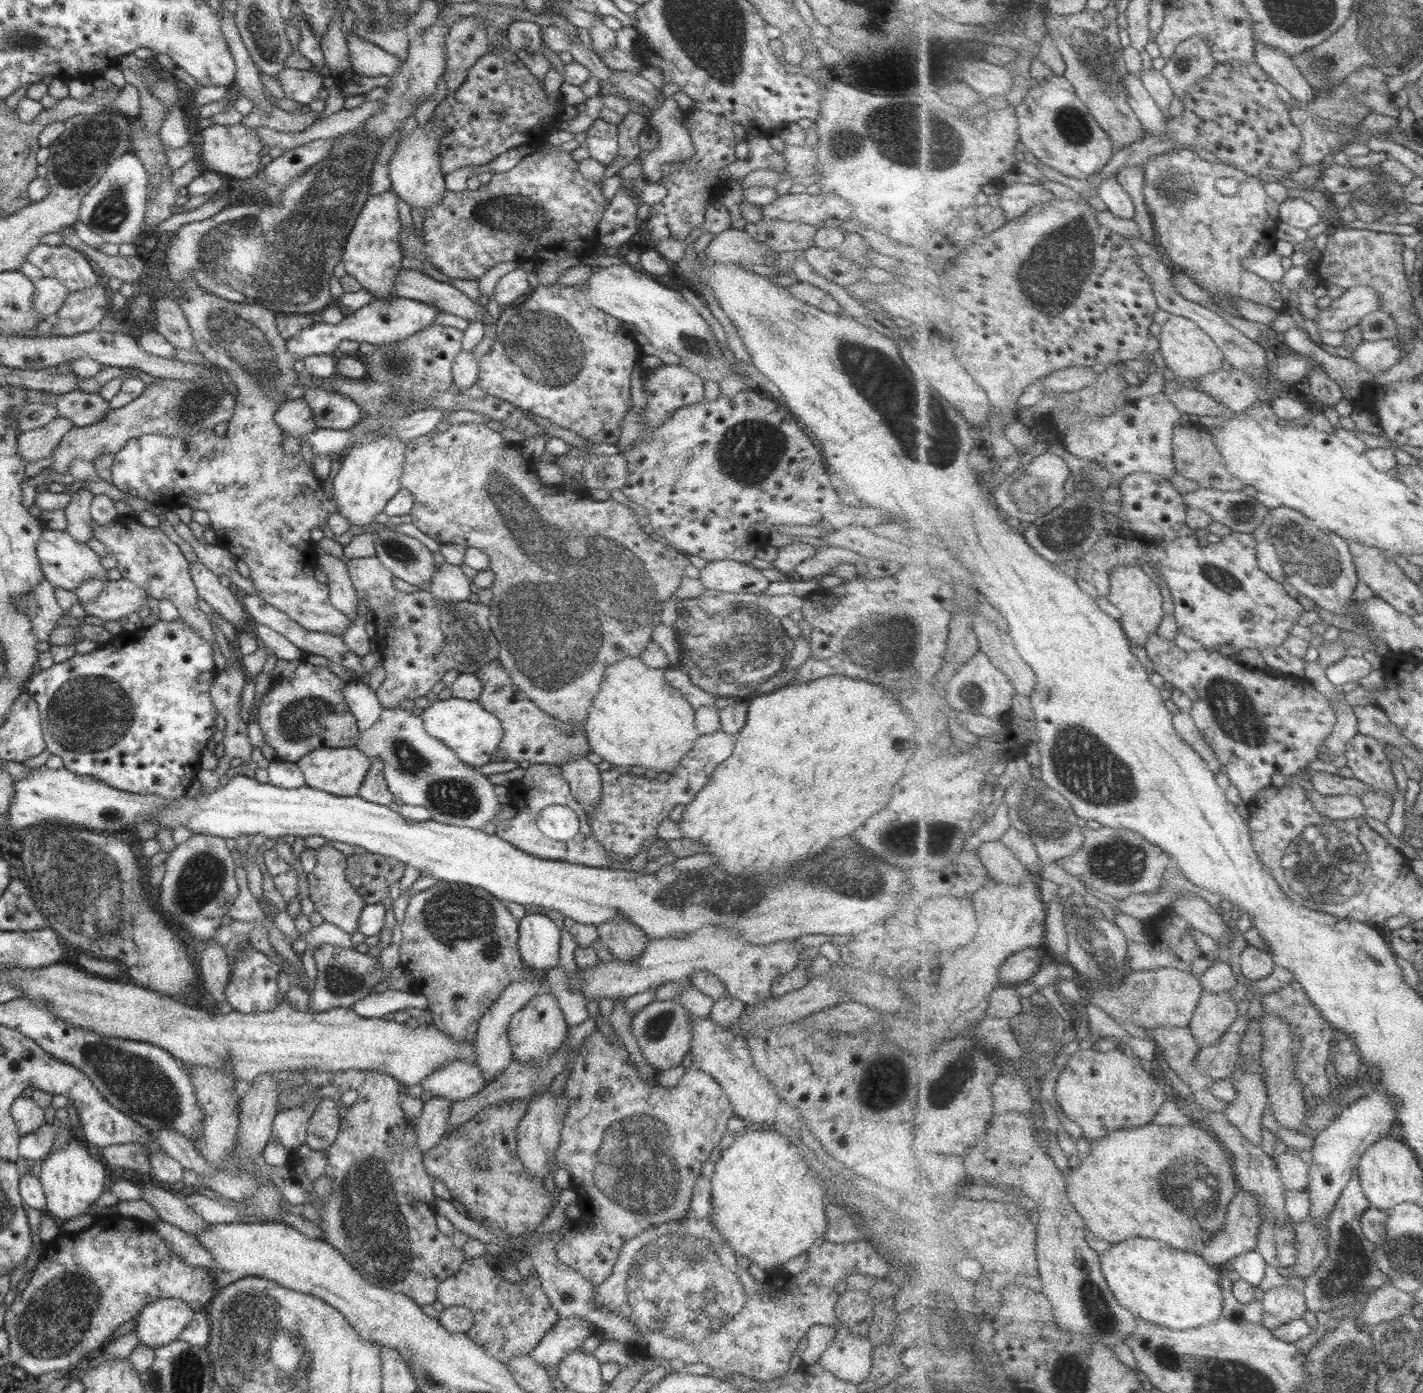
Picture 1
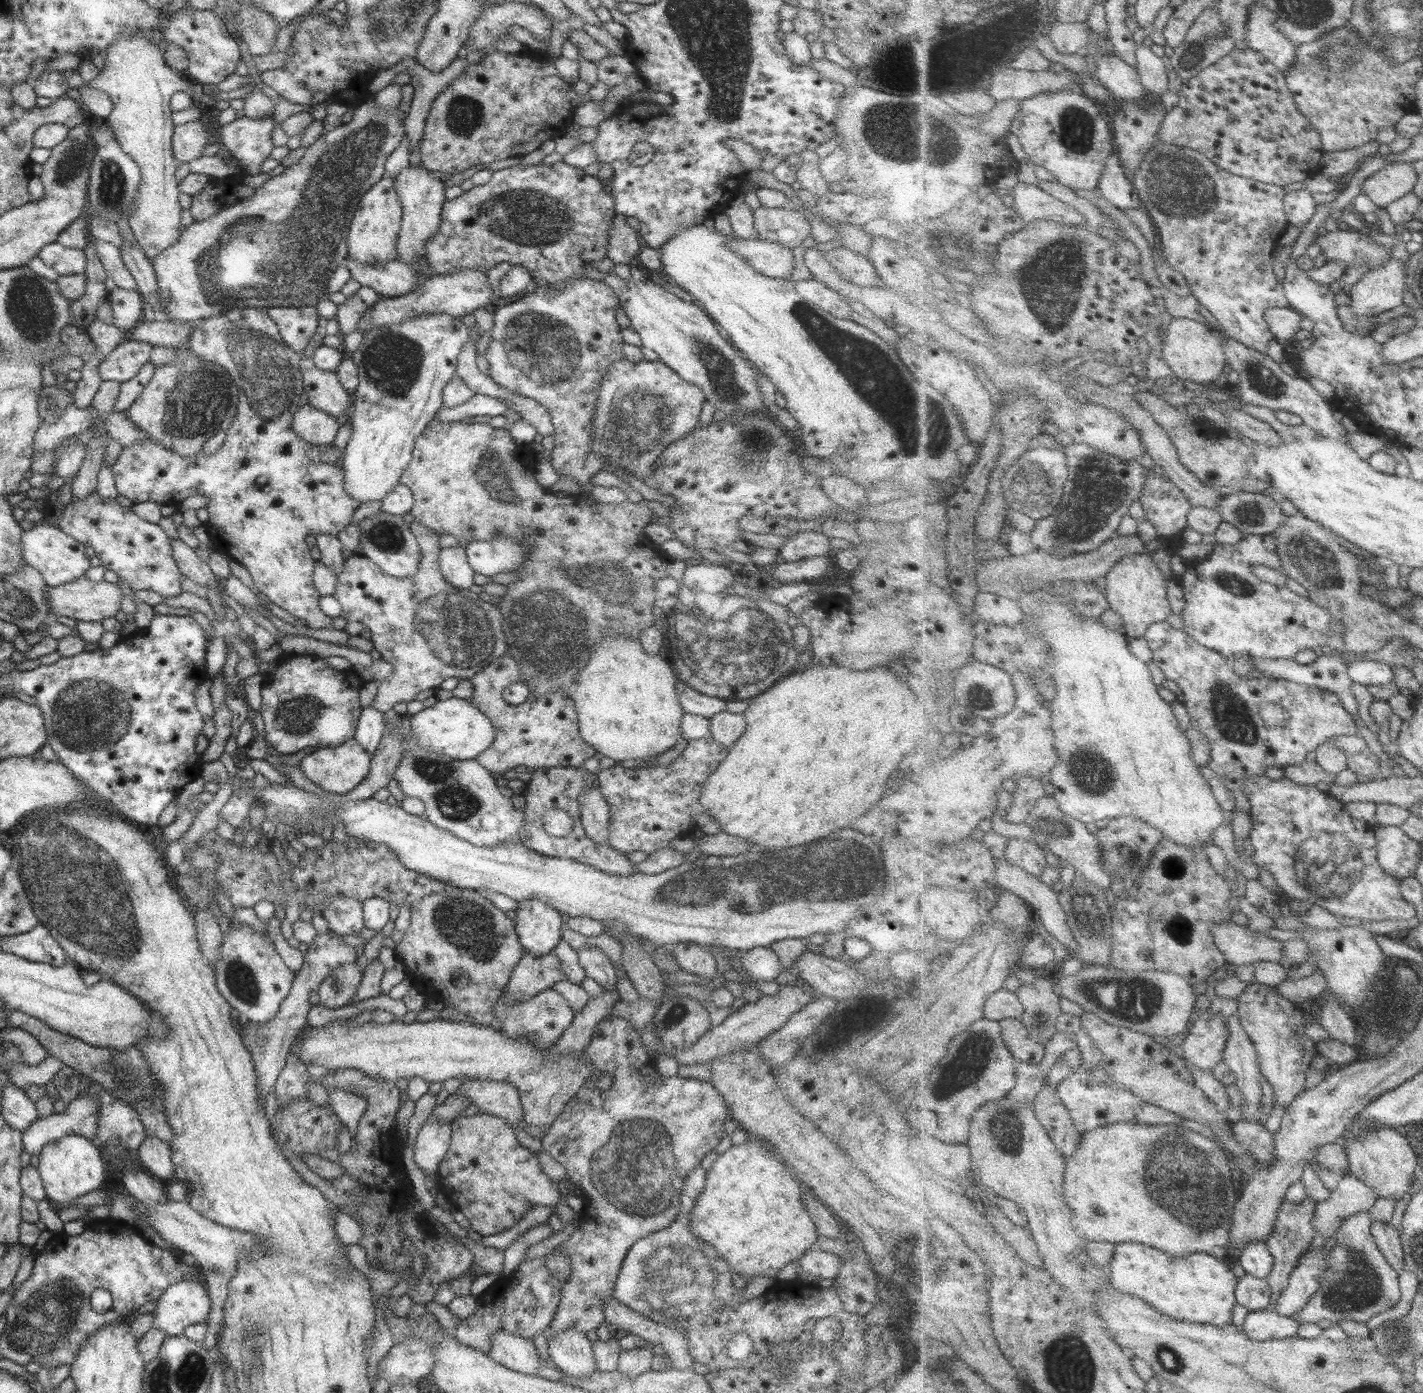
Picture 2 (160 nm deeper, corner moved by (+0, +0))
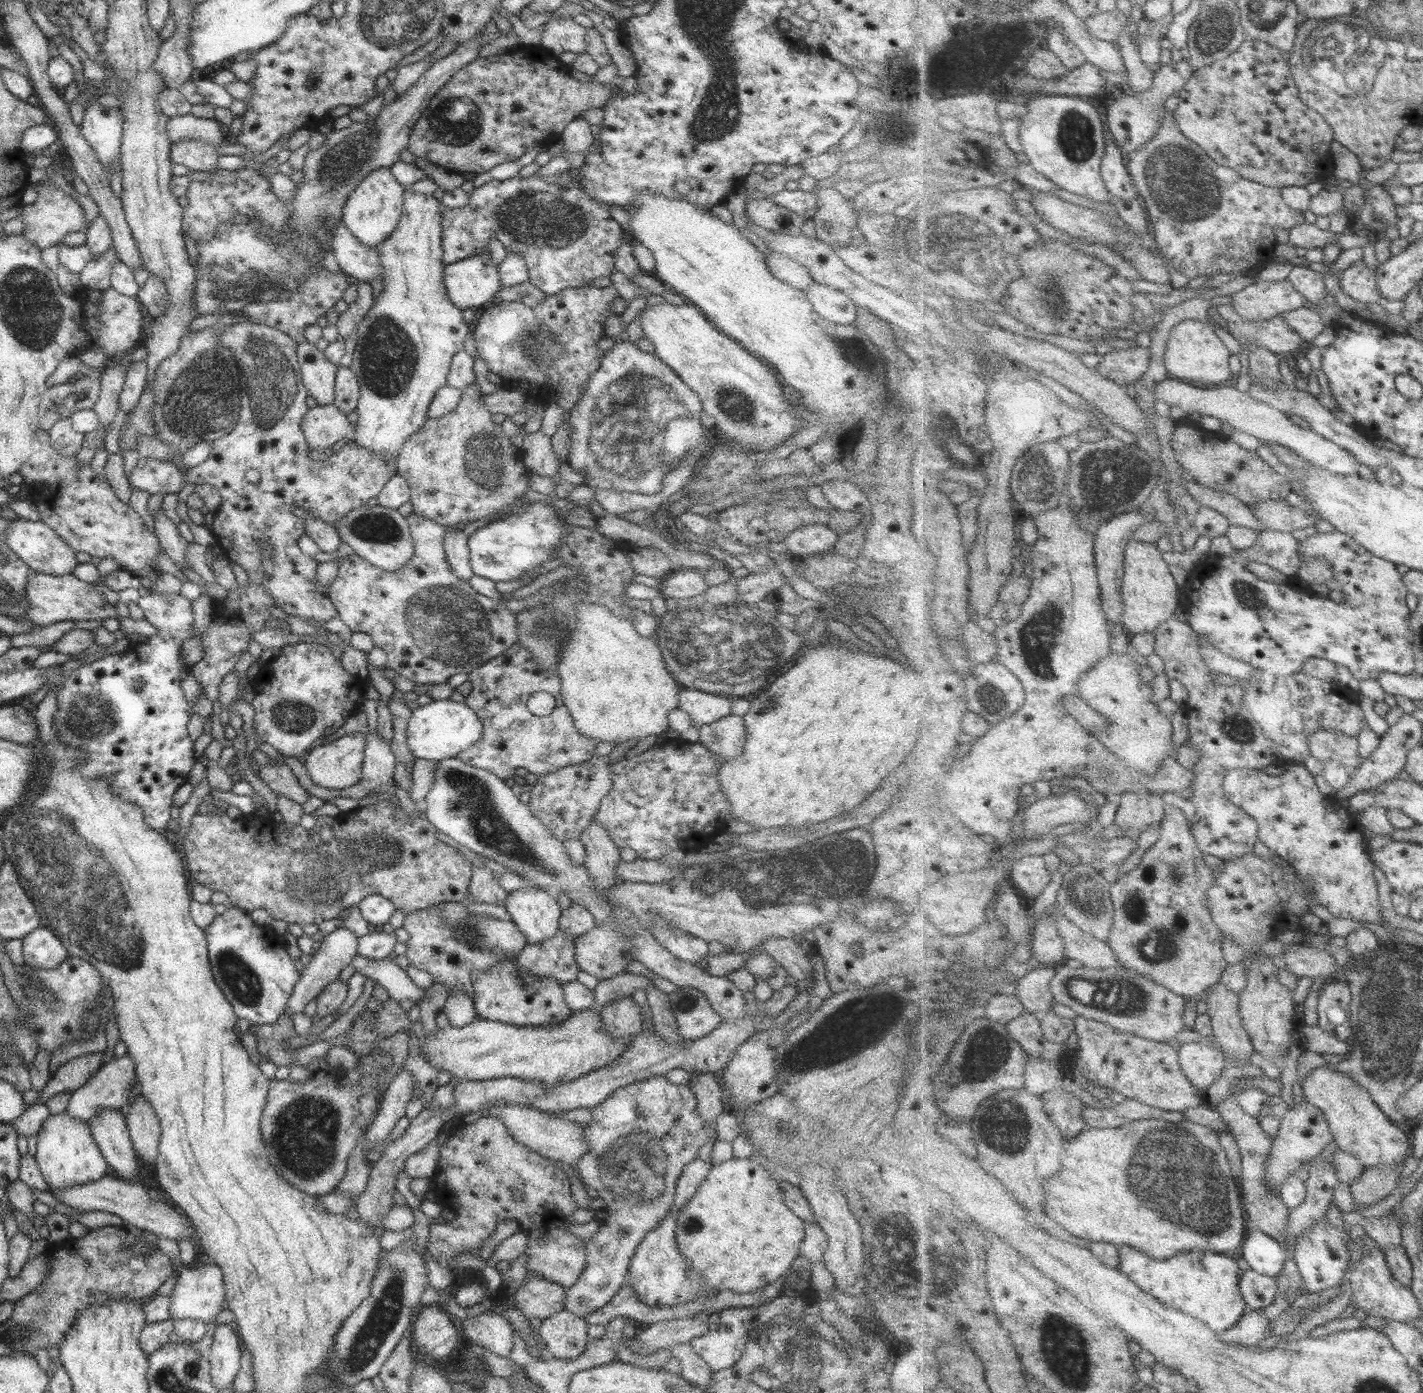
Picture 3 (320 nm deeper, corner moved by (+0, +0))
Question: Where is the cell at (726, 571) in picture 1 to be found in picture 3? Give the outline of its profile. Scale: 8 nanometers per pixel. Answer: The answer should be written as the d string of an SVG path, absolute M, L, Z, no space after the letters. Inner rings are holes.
M678 569L662 579L659 590L662 595L666 594L670 598L676 598L679 602L686 603L686 598L698 596L706 590L704 575L699 570Z

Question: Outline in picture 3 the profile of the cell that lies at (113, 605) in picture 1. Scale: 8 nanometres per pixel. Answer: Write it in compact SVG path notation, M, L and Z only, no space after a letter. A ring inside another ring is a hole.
M31 571L30 576L28 576L28 584L25 586L25 595L29 607L23 617L16 619L36 626L36 628L48 626L63 620L78 621L121 618L114 605L107 601L100 589L96 588L92 583L78 580L71 573L62 574L62 576L52 576L52 574Z

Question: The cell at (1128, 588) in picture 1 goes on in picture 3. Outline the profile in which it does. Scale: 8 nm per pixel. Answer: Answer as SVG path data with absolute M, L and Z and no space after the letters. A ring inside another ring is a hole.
M1136 537L1129 542L1125 554L1124 586L1123 595L1125 598L1125 613L1123 624L1129 635L1139 635L1142 633L1154 633L1157 628L1167 620L1175 617L1175 612L1180 605L1180 594L1182 588L1176 584L1176 578L1166 562L1163 552L1156 543L1143 543Z

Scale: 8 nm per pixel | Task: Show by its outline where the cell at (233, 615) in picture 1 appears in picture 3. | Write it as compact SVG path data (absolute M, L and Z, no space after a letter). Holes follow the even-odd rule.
M162 509L153 517L153 520L154 534L157 536L161 548L164 549L164 552L169 556L168 558L170 558L176 566L180 565L182 568L190 568L185 556L189 542L180 534L177 524L170 518L167 518L164 512L162 512Z

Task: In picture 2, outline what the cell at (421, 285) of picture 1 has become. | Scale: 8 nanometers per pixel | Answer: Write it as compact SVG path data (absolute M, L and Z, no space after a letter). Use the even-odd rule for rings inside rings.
M346 256L344 265L361 286L369 286L384 297L398 297L415 291L424 282L397 258L384 264L359 263Z

